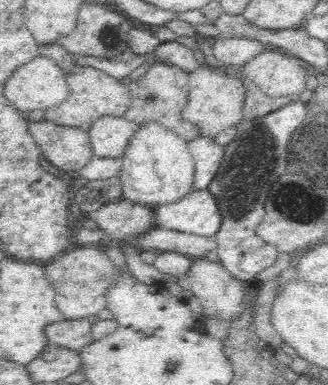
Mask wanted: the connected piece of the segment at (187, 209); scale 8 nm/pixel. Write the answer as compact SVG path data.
M208 189L195 190L153 212L156 224L162 229L209 238L219 233L223 219Z

